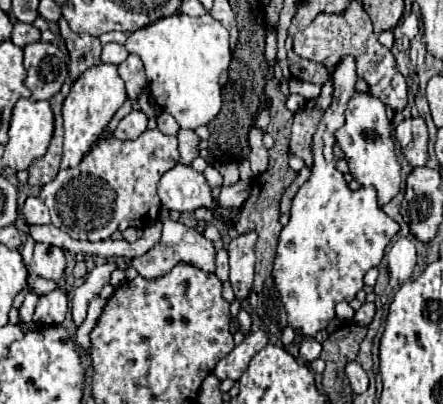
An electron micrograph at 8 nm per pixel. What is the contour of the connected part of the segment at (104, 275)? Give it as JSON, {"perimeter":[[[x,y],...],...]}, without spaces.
{"perimeter":[[[108,261],[108,263],[102,263],[102,265],[96,265],[88,275],[86,275],[86,281],[76,289],[74,293],[74,301],[72,301],[72,315],[74,315],[74,323],[80,325],[86,317],[86,309],[88,309],[88,303],[94,295],[100,293],[100,289],[110,283],[110,273],[116,271],[116,269],[122,269],[124,265],[118,263],[118,261]]]}

